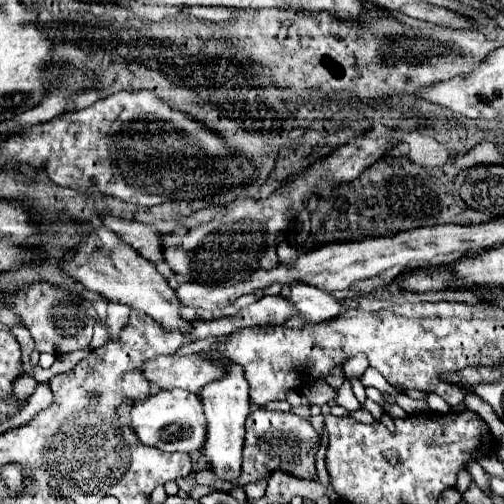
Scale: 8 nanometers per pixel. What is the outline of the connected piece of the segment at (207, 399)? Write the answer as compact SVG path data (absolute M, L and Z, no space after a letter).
M229 365L227 375L219 381L213 381L201 389L203 411L207 419L207 439L203 445L203 455L207 457L213 473L229 483L235 483L241 475L241 453L243 453L243 437L245 437L245 419L251 413L249 403L249 385L243 377L243 369L239 365Z

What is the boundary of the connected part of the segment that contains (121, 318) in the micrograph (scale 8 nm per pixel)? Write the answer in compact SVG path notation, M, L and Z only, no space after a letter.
M115 301L109 303L109 309L107 309L107 326L109 339L117 339L119 337L119 331L121 331L121 325L125 325L125 321L129 319L129 305L119 305Z

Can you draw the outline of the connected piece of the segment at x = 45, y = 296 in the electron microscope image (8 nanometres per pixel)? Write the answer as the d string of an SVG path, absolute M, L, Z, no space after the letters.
M35 283L35 285L29 285L27 289L17 291L15 295L5 295L3 301L13 303L13 313L19 315L23 319L25 327L31 331L31 337L37 343L37 351L63 355L63 353L71 353L71 351L89 347L91 337L93 337L95 311L91 309L89 301L83 299L81 295L77 295L69 289L57 289L47 283Z

